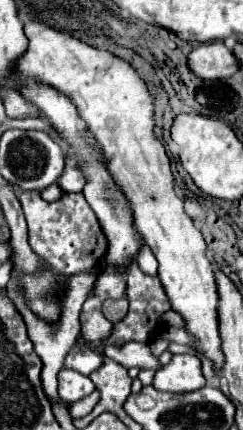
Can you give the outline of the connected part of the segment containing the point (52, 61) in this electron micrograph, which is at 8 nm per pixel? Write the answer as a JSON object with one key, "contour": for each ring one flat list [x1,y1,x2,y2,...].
{"contour":[[28,19,24,23,24,33,28,35,28,49,18,59,18,63,26,63,30,59,30,69,34,69,34,79,40,83,46,83,54,89,58,89,62,95,66,95,78,109,78,115,86,121,86,129,94,135,96,143,100,145,104,153,104,165,110,171,112,179,116,181,118,189,122,191,124,199,132,207,132,221,134,229,144,237,148,247,152,249,154,257,158,259,158,275,162,279,162,285,166,289,166,295,172,303,172,309,178,311,184,321,186,329,198,337,200,345,196,351,208,359,214,361,216,371,220,371,224,355,220,351,220,335,218,335,218,319,216,319,216,279,212,271,212,263,206,257,206,243,202,239,202,233,194,227,192,219,184,211,182,199,174,193,174,177,170,171,170,159,166,155,166,149,162,141,154,135,154,97,150,95,146,81,140,77,140,73,124,59,112,55,110,51,102,51,96,47,90,47,88,43,82,43,80,39,68,35,66,31,52,29,50,25,44,25,42,21]]}

